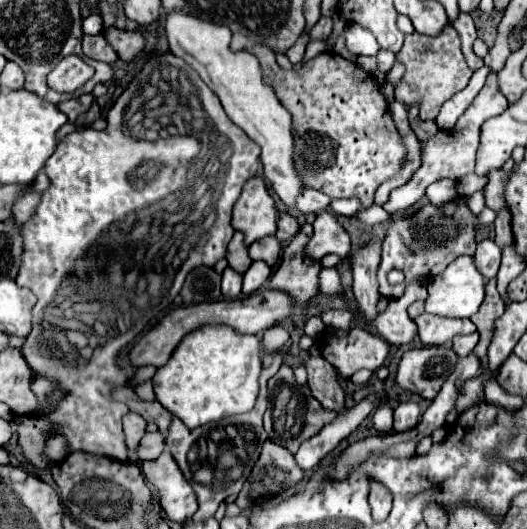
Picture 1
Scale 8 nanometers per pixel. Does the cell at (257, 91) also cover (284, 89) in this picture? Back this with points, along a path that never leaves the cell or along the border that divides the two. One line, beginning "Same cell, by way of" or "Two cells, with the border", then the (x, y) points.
Two cells, with the border (231, 44), (235, 51), (248, 51), (259, 60), (266, 84), (273, 88), (283, 107), (292, 115), (295, 143)

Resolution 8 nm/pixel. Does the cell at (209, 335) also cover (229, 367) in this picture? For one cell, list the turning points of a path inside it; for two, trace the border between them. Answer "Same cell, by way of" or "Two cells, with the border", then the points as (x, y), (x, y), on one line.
Same cell, by way of (223, 357)

